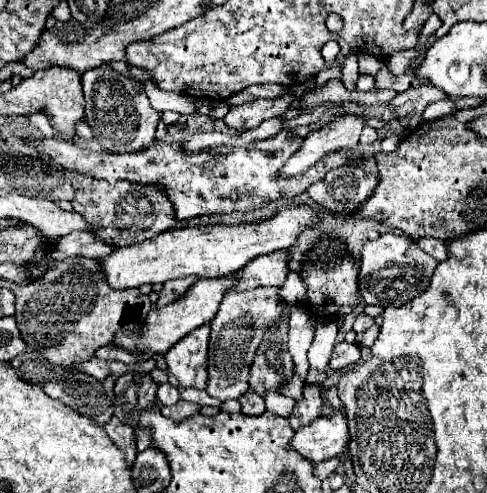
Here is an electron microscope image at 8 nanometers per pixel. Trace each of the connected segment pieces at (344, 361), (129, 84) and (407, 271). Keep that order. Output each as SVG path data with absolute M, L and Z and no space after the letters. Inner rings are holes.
M338 342L334 346L334 352L332 352L332 360L330 360L330 370L332 372L338 372L346 366L352 366L356 362L362 360L362 354L360 354L360 348L358 344L348 344L348 342Z
M110 62L90 68L82 76L82 88L86 98L86 122L90 124L94 138L112 154L134 152L154 140L154 130L160 114L150 110L150 100L144 94L142 82L132 78L122 78L112 70Z
M392 232L382 234L378 240L370 240L362 248L358 292L366 304L380 304L380 306L406 304L408 300L424 292L424 288L428 288L428 280L436 264L438 260L424 254L418 246L414 246L410 238Z

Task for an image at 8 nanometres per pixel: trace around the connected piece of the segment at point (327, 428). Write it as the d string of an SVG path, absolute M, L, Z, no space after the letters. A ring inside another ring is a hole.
M336 410L330 416L320 416L310 426L300 428L292 438L292 448L312 462L336 458L348 450L348 444L350 432L344 410Z

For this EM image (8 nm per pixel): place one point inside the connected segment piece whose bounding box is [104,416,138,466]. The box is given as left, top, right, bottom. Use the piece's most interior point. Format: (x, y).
(123, 436)

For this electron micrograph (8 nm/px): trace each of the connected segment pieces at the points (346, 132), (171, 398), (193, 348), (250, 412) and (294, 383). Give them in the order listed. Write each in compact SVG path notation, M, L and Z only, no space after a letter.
M346 114L344 118L320 128L318 132L310 132L302 140L302 146L296 156L290 156L290 160L280 168L280 176L292 178L296 174L304 174L328 152L336 148L354 148L358 144L362 128L364 120L360 116Z
M162 384L160 388L158 388L158 400L164 404L164 406L172 406L172 404L176 404L178 400L180 400L180 392L178 392L178 388L176 386L172 386L172 384Z
M204 324L184 336L166 352L168 372L174 374L180 386L192 386L198 390L206 388L206 352L208 352L210 324Z
M248 390L248 396L240 398L240 404L242 404L242 414L246 414L246 416L260 416L266 410L264 400L260 396L256 396L252 390Z
M294 376L292 380L288 380L286 384L284 384L284 396L290 396L290 398L294 398L294 400L302 400L304 398L304 394L302 394L302 388L304 388L304 382L298 378L298 376Z

